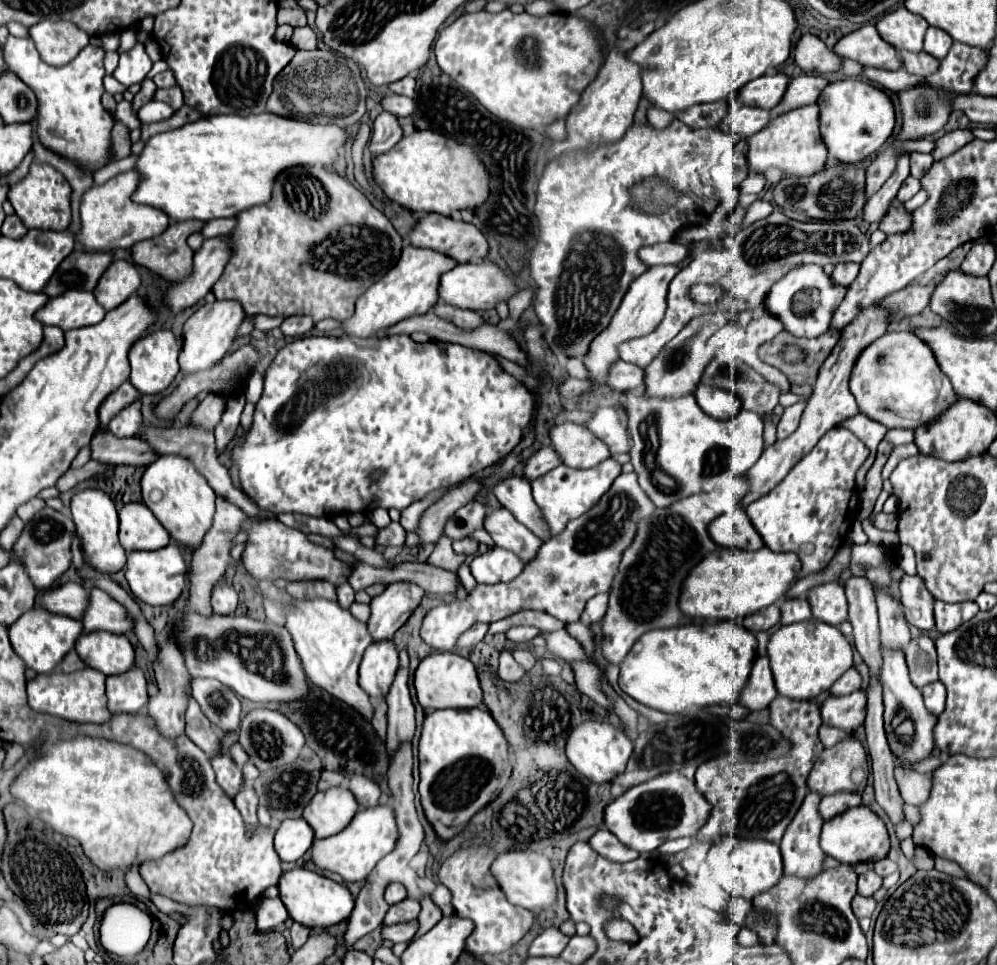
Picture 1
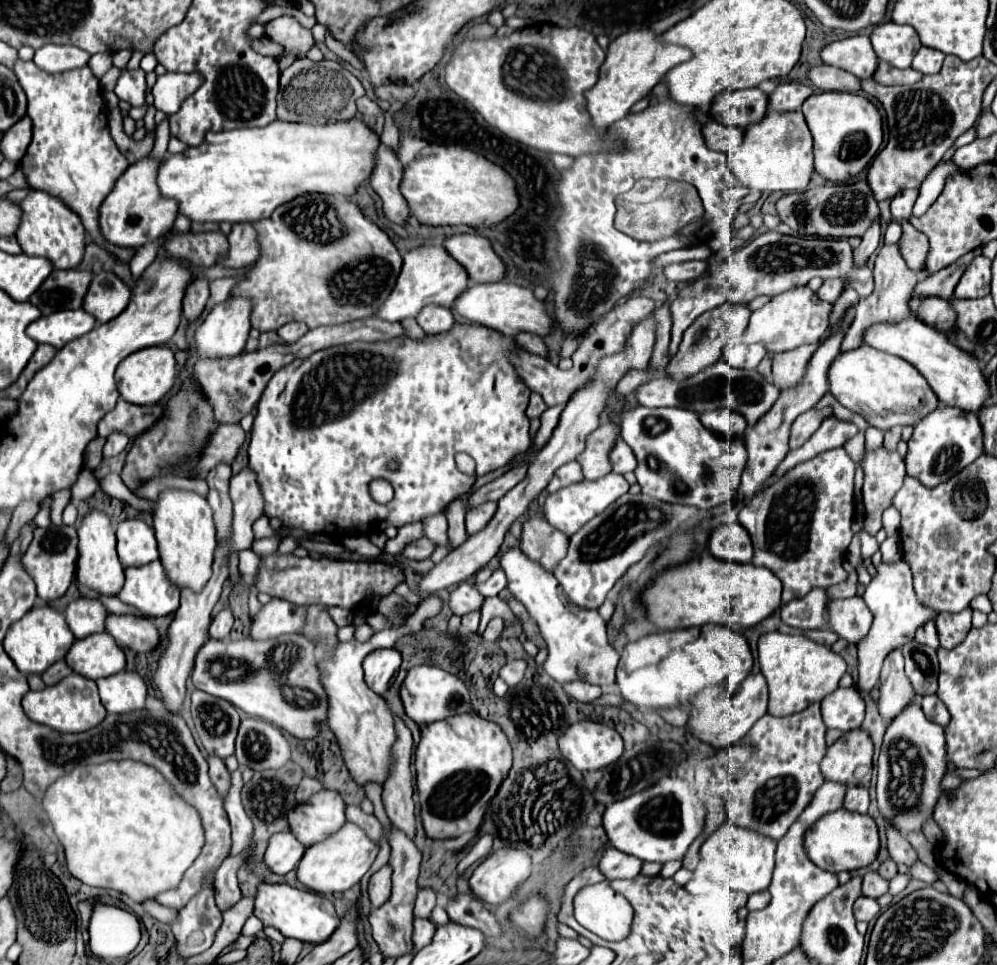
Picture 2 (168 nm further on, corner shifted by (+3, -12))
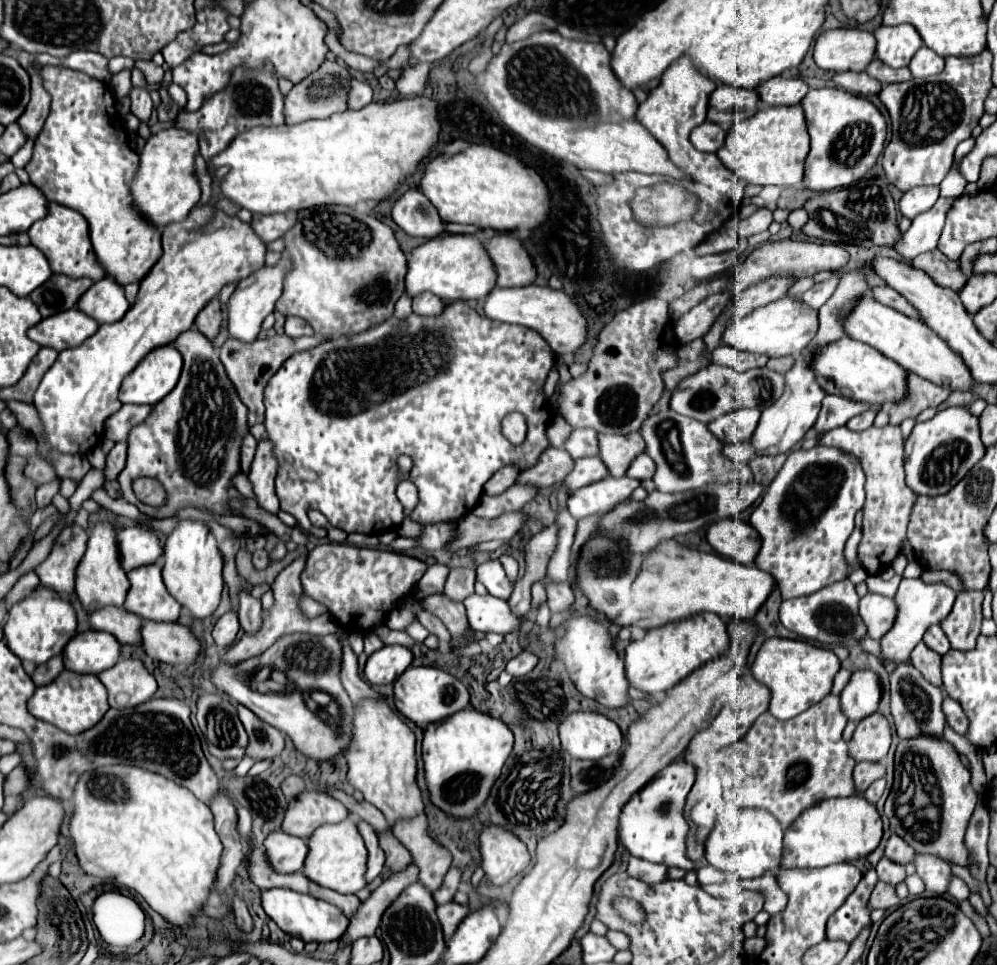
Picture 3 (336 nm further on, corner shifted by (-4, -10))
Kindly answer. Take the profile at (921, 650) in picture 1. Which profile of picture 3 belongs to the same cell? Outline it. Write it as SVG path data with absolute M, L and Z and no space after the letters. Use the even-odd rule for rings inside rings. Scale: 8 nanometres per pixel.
M920 642L912 654L910 654L910 660L914 664L916 670L920 670L920 674L932 682L934 686L940 686L942 688L942 676L940 676L940 656L934 654L934 650L930 650L924 642Z

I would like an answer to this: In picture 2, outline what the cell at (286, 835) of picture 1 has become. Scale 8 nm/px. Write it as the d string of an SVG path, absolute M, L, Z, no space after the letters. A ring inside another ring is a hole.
M279 832L269 840L265 852L265 864L271 872L285 876L297 868L303 854L305 854L305 846L299 840L295 840L291 832Z

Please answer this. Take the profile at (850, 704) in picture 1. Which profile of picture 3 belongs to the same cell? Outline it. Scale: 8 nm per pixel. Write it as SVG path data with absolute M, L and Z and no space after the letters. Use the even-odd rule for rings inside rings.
M858 670L852 674L850 682L840 694L842 712L848 716L848 720L860 722L862 718L878 710L880 696L882 696L882 686L878 674L872 670Z

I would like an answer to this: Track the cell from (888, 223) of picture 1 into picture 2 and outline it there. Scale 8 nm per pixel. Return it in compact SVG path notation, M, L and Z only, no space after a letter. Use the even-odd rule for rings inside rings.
M901 220L901 226L903 236L899 240L899 252L911 270L919 270L923 268L923 260L927 256L927 244L929 244L927 236L923 236L923 232L913 228L909 220Z

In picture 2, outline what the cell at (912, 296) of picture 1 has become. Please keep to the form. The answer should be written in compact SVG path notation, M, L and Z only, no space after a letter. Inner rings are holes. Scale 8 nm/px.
M975 250L975 252L969 252L967 256L961 256L955 264L943 268L941 272L937 272L935 276L927 276L925 280L919 280L913 294L915 296L937 296L937 298L943 298L943 300L949 300L953 296L953 290L961 278L961 274L965 272L967 264L977 256L981 254L981 250Z

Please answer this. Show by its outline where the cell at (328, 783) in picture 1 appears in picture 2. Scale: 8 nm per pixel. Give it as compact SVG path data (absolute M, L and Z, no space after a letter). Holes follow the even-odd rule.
M303 778L303 784L299 784L297 800L299 802L307 802L313 794L317 794L321 790L325 790L325 788L323 788L323 784L319 780L315 780L315 778Z

